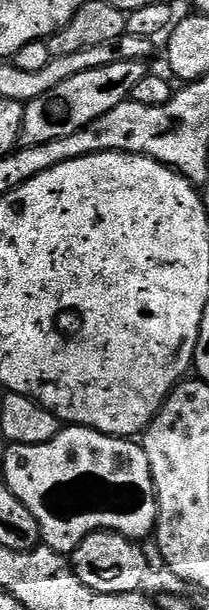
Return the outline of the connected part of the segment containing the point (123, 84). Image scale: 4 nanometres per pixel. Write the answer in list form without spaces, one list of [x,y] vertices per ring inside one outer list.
[[[132,59],[103,65],[99,69],[87,69],[87,73],[75,73],[75,77],[62,81],[60,85],[55,85],[55,89],[43,93],[43,97],[24,104],[20,146],[47,145],[47,141],[71,137],[71,133],[87,129],[91,121],[99,121],[103,113],[111,113],[115,105],[130,102],[135,85],[139,85],[139,81],[143,81],[147,74],[145,66],[142,60]]]

